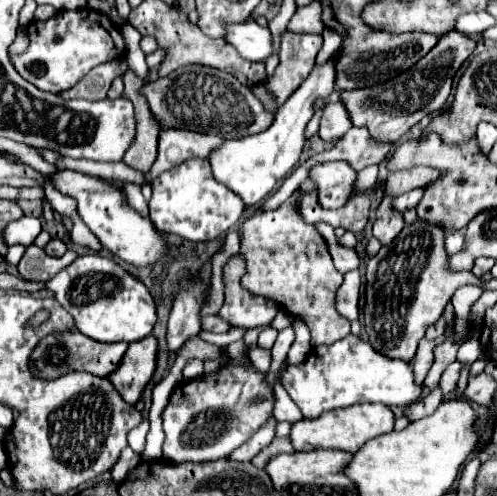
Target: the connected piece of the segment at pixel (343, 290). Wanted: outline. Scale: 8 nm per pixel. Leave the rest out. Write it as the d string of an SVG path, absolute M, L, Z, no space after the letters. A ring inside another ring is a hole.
M348 271L344 275L344 283L338 287L336 293L336 309L342 317L346 317L348 321L358 319L358 301L360 301L360 271Z

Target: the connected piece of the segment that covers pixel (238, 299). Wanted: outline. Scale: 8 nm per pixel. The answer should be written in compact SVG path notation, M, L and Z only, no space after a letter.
M234 255L230 263L224 267L224 285L226 299L220 311L220 317L228 319L234 327L266 327L276 317L278 307L270 299L252 295L240 285L240 277L244 273L244 261Z

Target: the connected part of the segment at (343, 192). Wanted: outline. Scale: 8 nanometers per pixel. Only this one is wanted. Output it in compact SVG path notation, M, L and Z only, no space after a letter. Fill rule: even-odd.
M336 161L336 165L318 165L310 171L320 187L320 205L328 209L340 209L346 201L358 193L356 171L346 161Z

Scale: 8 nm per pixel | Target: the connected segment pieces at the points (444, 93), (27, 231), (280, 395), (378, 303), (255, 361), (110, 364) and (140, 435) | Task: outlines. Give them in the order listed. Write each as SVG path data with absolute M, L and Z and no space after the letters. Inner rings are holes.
M458 31L444 33L438 39L436 47L426 57L422 57L414 67L408 69L408 73L402 73L394 81L374 85L368 89L356 89L350 93L342 91L342 101L350 111L352 125L368 127L374 139L388 139L390 143L400 141L410 131L412 125L416 125L426 115L434 115L448 103L452 77L460 69L460 65L468 59L476 43L478 41L474 37Z
M22 217L16 223L8 223L8 227L4 229L4 239L8 245L20 243L20 245L32 245L36 235L42 231L42 223L38 217Z
M285 359L278 375L276 376L276 383L274 385L275 406L273 415L277 422L288 421L290 423L295 423L296 421L301 420L303 415L282 386L282 373L286 367L287 359Z
M418 219L406 225L390 245L384 245L370 259L370 267L366 269L364 325L376 351L410 363L416 355L418 341L424 337L426 329L440 319L454 291L462 285L480 285L480 279L472 271L462 273L450 269L444 237L444 227ZM426 259L428 263L432 259L432 265L426 265Z
M254 347L254 349L248 353L248 357L250 357L252 365L254 365L258 371L262 371L262 373L266 373L266 371L268 371L270 361L272 361L272 355L270 355L270 351L268 351L268 349Z
M70 331L70 333L54 333L54 335L48 335L44 337L34 353L32 353L32 361L34 361L34 373L38 377L44 377L44 379L50 379L50 377L60 377L64 375L66 371L70 369L80 369L80 371L90 371L98 377L108 377L110 373L114 373L124 357L128 349L128 343L100 343L100 341L94 341L86 335L82 335L80 331Z
M144 419L138 427L134 427L134 429L128 433L128 445L130 445L132 451L138 453L138 455L142 455L142 451L144 451L144 443L146 443L146 433L148 433L148 429L150 429L150 425L148 425L148 421Z

